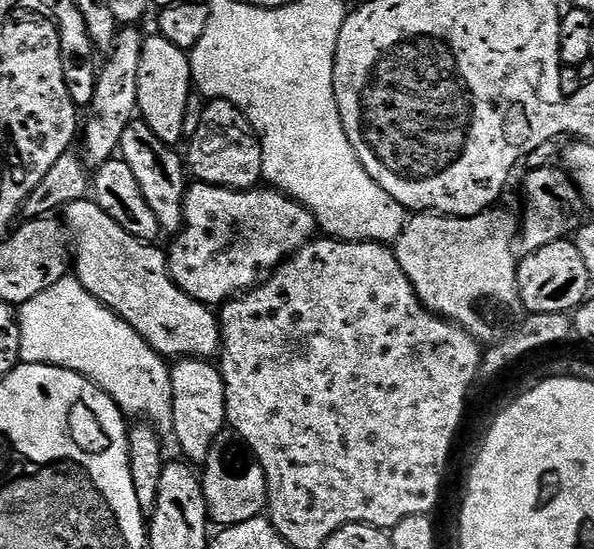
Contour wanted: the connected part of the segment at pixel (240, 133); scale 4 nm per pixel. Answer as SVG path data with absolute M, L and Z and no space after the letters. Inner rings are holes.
M214 100L205 109L205 117L209 122L205 125L201 137L193 141L189 149L187 165L198 182L234 191L249 191L263 177L263 154L257 134L249 125L249 120L240 109L227 101ZM254 184L254 185L253 185Z

